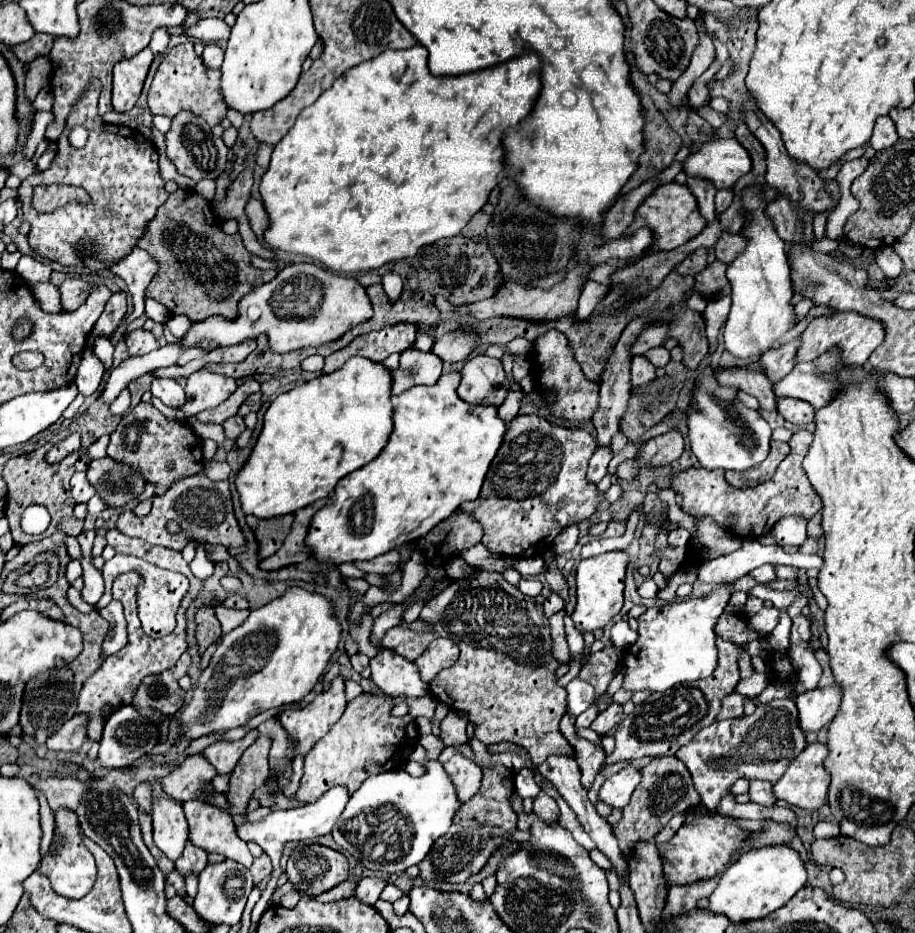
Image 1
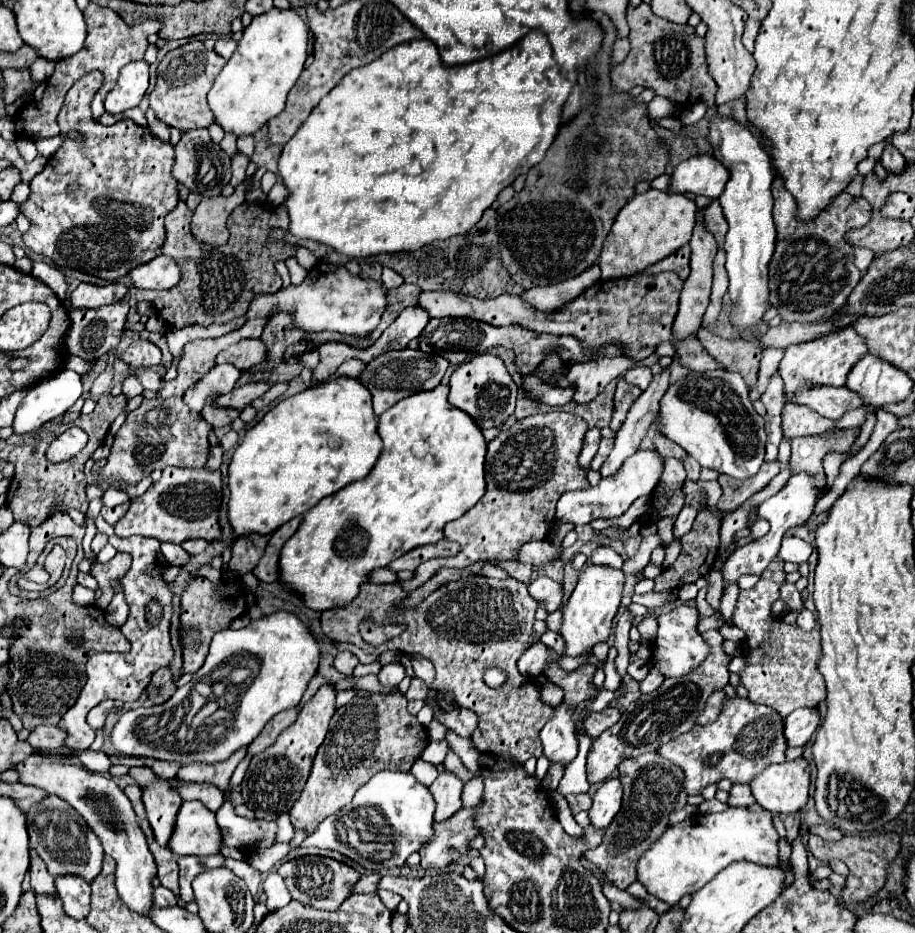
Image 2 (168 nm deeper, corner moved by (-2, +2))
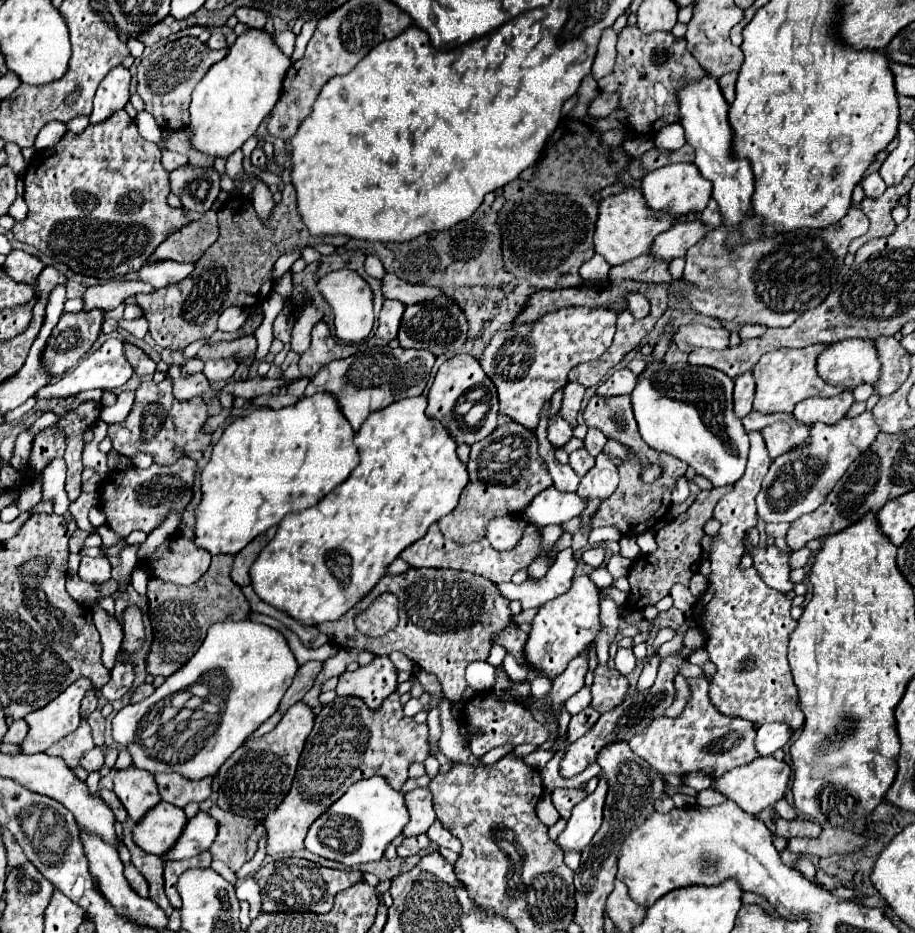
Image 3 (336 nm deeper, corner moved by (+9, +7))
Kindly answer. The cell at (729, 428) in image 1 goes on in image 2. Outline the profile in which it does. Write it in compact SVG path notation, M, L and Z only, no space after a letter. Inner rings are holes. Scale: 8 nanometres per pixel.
M715 369L707 373L689 373L683 381L673 383L661 399L661 425L659 431L681 445L701 467L715 469L735 479L747 479L755 475L765 457L765 419L753 409L749 399L749 387L739 373Z

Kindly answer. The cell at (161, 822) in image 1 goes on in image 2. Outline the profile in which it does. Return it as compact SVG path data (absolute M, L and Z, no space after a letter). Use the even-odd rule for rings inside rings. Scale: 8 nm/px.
M163 781L143 787L143 803L157 843L167 847L167 839L171 839L171 831L175 829L175 815L179 813L183 799L167 781Z

